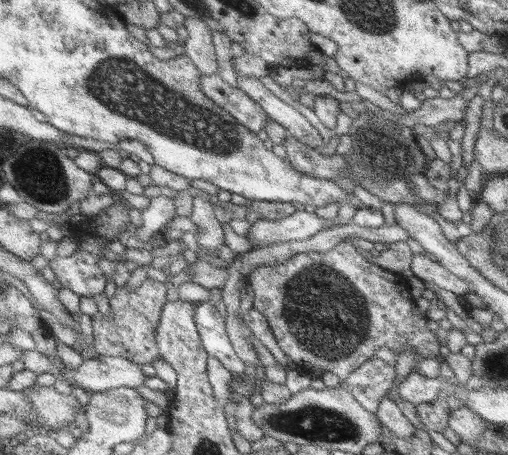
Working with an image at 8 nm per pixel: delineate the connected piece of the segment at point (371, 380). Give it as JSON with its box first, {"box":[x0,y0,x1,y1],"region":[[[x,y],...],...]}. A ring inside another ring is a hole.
{"box":[340,356,396,414],"region":[[[374,356],[347,375],[340,385],[342,389],[348,390],[366,411],[375,414],[381,399],[395,386],[396,376],[395,363],[387,364]]]}

